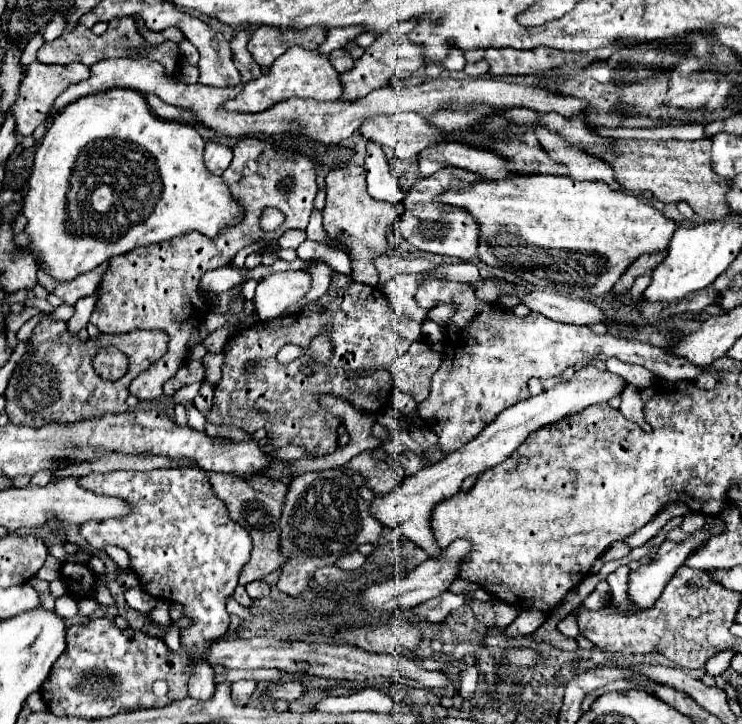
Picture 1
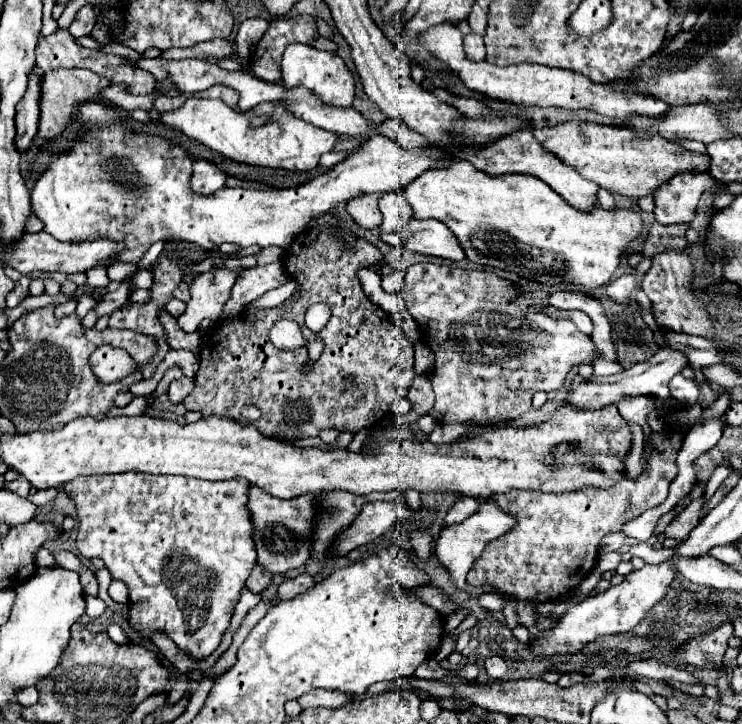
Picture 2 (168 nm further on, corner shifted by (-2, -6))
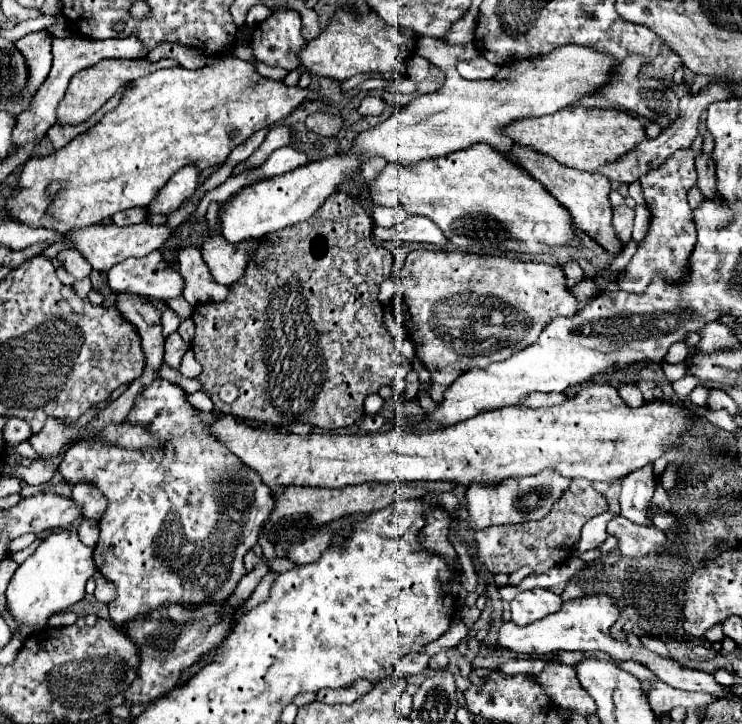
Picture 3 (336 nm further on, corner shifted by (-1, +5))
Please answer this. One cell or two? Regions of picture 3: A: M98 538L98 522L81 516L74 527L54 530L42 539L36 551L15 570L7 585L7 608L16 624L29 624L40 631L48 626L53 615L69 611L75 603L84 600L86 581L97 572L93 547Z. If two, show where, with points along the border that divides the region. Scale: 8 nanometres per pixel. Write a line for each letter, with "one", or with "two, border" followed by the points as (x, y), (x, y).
A: two, border (75, 525), (78, 537), (92, 548)

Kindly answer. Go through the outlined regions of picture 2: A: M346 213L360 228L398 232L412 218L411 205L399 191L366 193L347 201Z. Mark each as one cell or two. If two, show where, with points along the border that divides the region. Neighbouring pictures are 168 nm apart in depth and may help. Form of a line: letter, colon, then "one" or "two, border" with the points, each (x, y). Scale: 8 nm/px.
A: two, border (380, 193), (377, 199), (379, 214), (382, 218), (379, 225), (380, 228)

